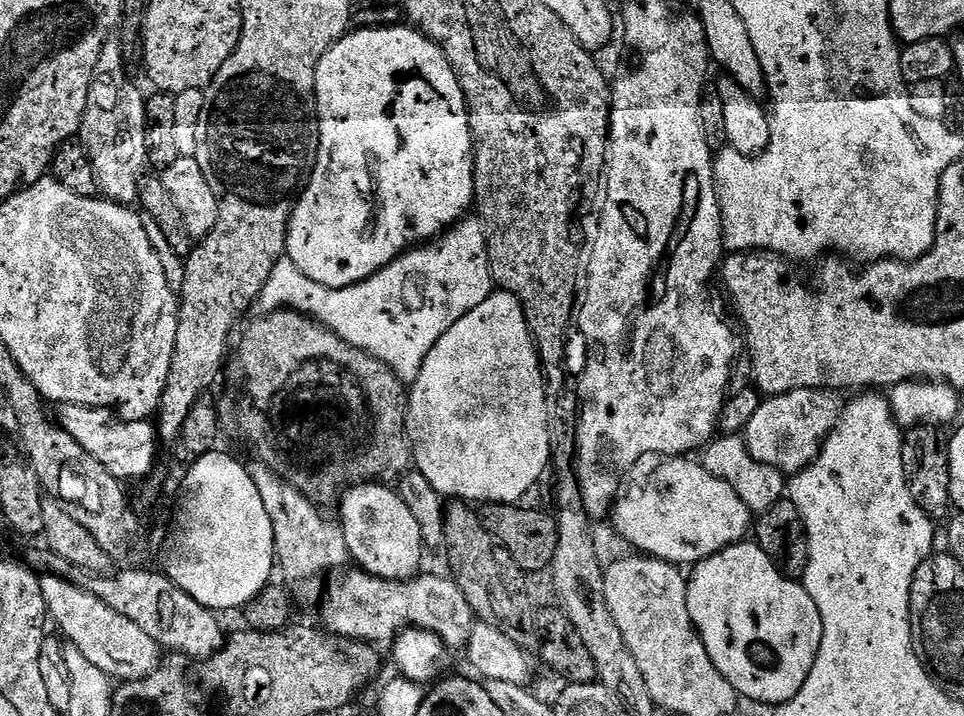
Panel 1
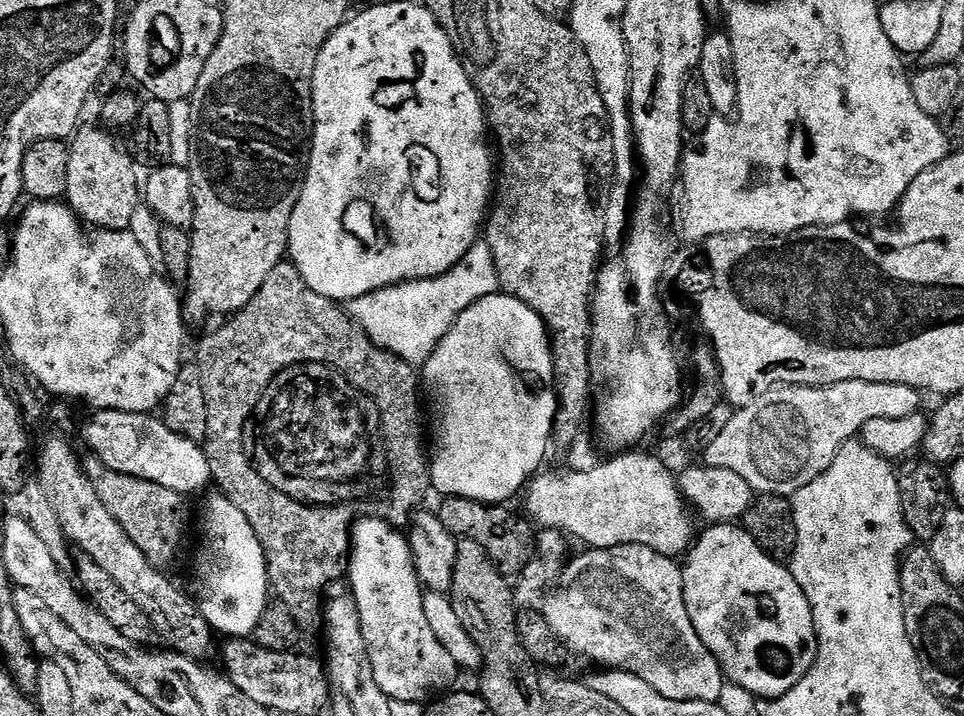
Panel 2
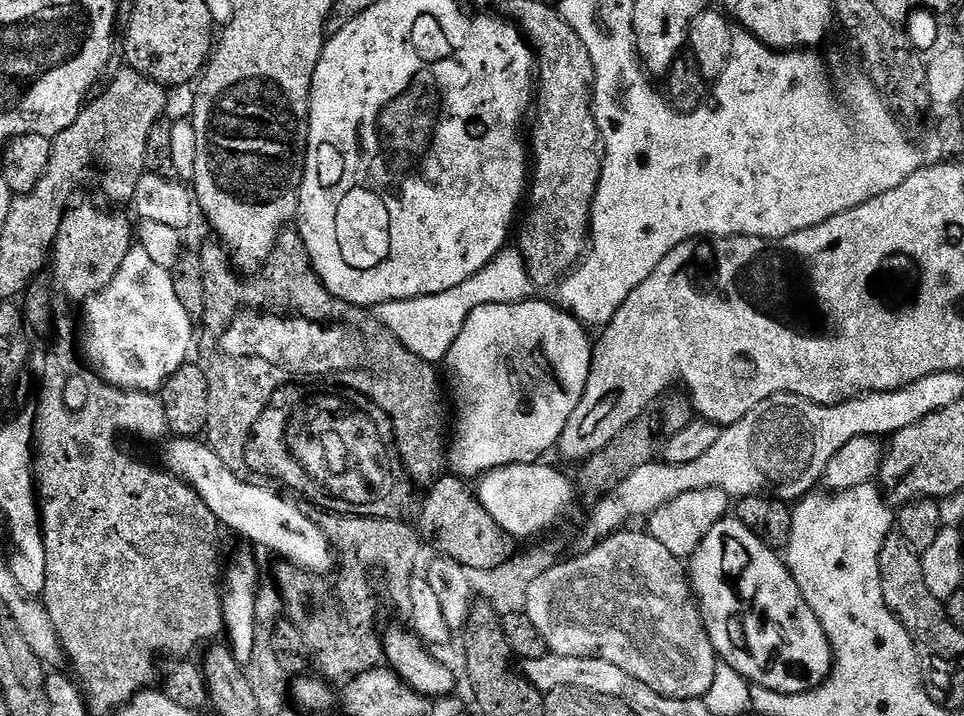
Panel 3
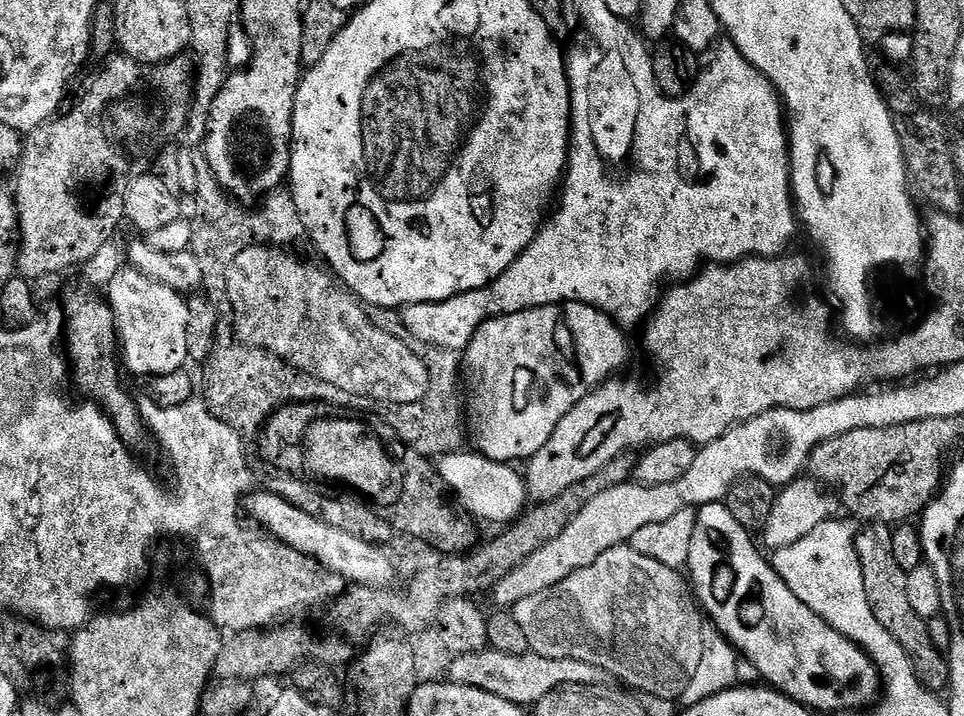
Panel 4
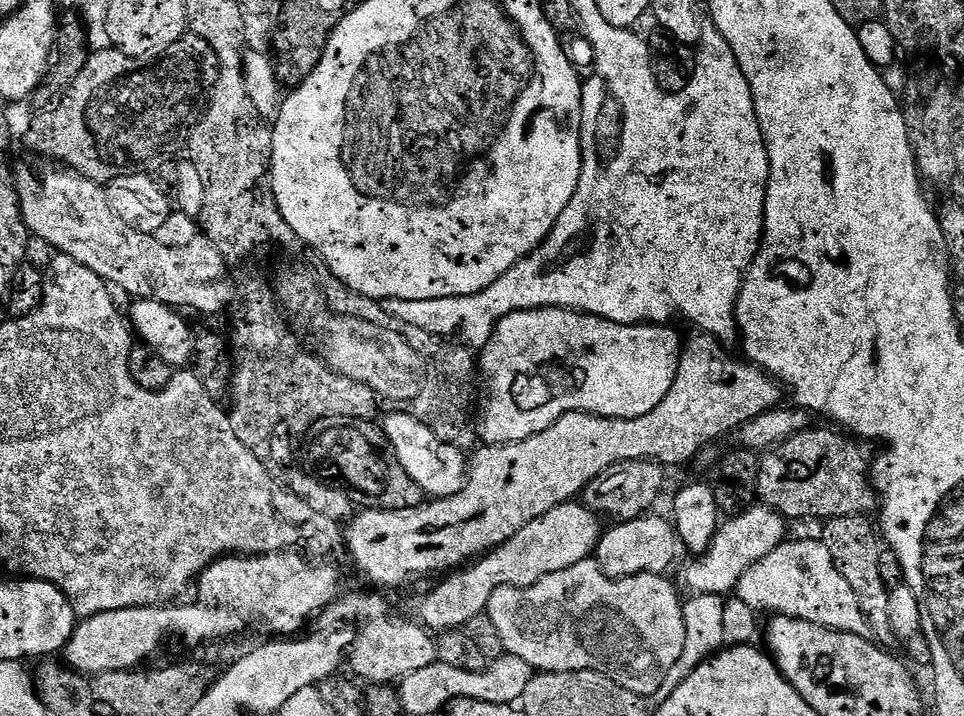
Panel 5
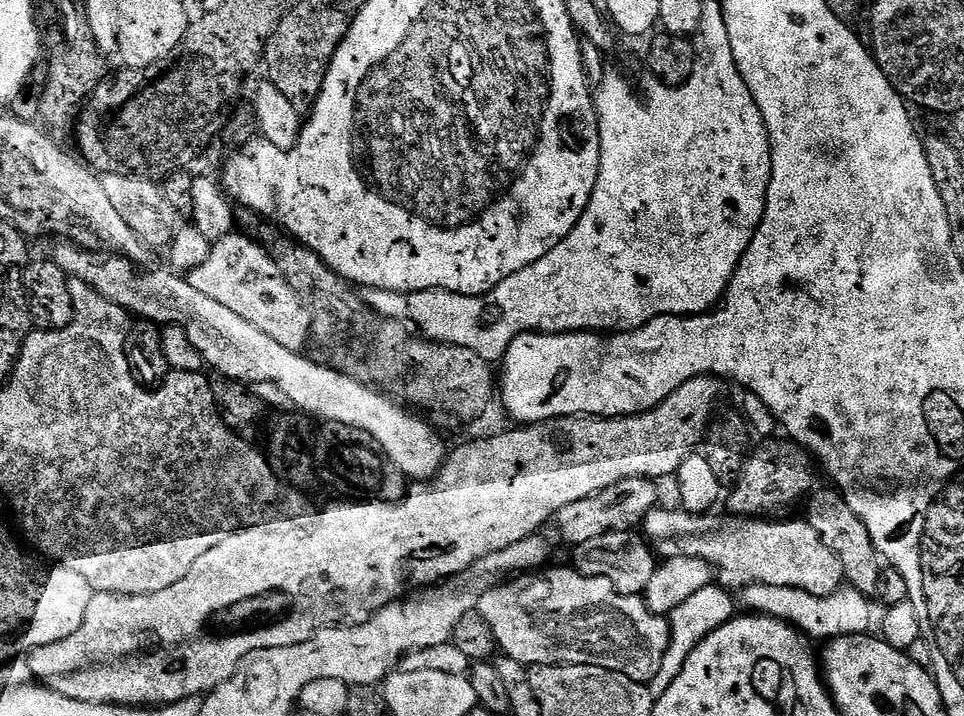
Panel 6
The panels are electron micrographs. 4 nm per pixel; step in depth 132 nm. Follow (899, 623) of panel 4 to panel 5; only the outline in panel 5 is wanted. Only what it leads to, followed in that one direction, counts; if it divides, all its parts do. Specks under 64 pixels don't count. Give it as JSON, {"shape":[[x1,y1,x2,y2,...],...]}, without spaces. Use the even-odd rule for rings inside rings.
{"shape":[[867,515,833,517,827,523,826,542,831,550,839,572,850,582,850,586,859,598,860,608,868,620,869,629,875,639,887,644,894,638,890,616,886,615,885,605,889,603,889,591,881,576,881,558,884,553,882,540,875,523],[881,544,881,546,880,546],[887,591,887,592,886,592],[881,604,884,604,884,608],[885,612,885,614,884,614]]}

